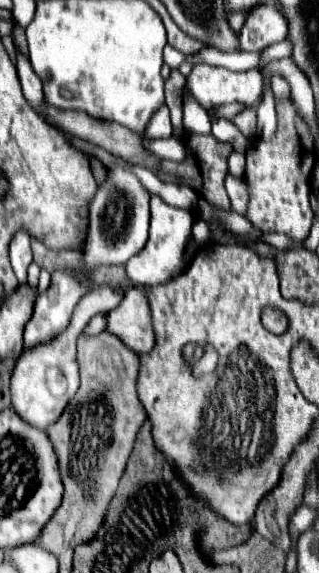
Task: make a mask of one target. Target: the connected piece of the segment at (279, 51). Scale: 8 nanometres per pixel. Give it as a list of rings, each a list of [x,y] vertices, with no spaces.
[[[276,43],[276,45],[272,45],[270,49],[266,49],[266,51],[262,51],[262,65],[266,65],[272,59],[284,59],[284,57],[290,57],[290,53],[292,53],[292,43]]]

